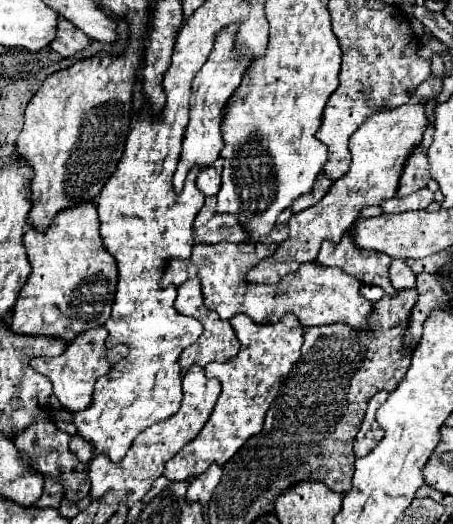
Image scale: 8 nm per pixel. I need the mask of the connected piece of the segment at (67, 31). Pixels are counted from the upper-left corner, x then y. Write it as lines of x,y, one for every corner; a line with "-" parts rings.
60,17
60,35
54,39
50,47
66,59
66,57
74,57
76,53
84,51
88,45
90,45
90,39
70,21

